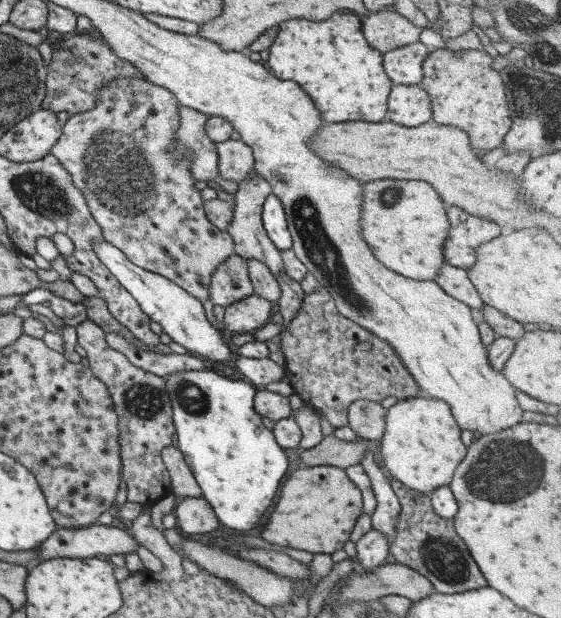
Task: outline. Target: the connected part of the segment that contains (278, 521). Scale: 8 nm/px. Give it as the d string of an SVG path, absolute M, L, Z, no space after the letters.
M311 466L292 471L284 484L280 498L274 506L274 512L270 514L268 522L264 524L264 530L260 532L260 538L264 538L270 544L288 546L296 550L305 550L310 554L332 554L335 550L342 549L356 522L362 514L361 492L354 483L348 479L341 468L335 466Z

